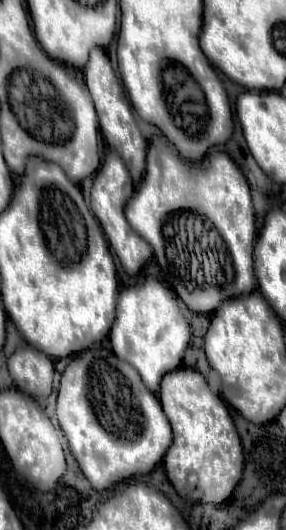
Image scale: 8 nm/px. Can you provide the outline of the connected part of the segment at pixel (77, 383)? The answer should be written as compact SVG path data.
M92 347L90 351L76 357L62 373L56 403L56 417L64 437L68 439L70 453L96 491L108 489L134 475L148 475L162 461L172 443L170 423L158 399L150 395L150 391L146 391L146 387L138 379L138 373L118 373L114 363L116 357L108 347Z

